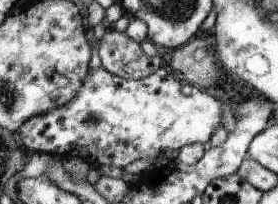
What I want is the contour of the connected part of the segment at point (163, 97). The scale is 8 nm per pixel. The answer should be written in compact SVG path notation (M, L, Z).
M164 63L157 71L154 71L151 75L138 80L126 80L125 78L113 75L109 73L103 66L100 66L93 73L89 74L87 80L84 81L84 87L77 93L77 97L73 98L73 101L68 101L64 108L57 108L47 114L41 114L29 119L21 128L18 129L17 135L19 135L20 145L24 149L31 149L31 151L43 151L45 153L52 154L59 159L81 157L84 161L91 164L94 168L98 168L102 165L111 165L119 167L121 169L127 168L129 164L139 160L148 159L150 162L159 162L164 156L167 155L167 151L180 150L185 146L193 144L204 144L211 139L211 135L219 129L221 126L221 105L227 104L225 99L217 99L211 96L209 92L197 90L190 96L185 96L181 93L181 87L179 87L179 80L175 81L173 75L167 71L168 66Z

